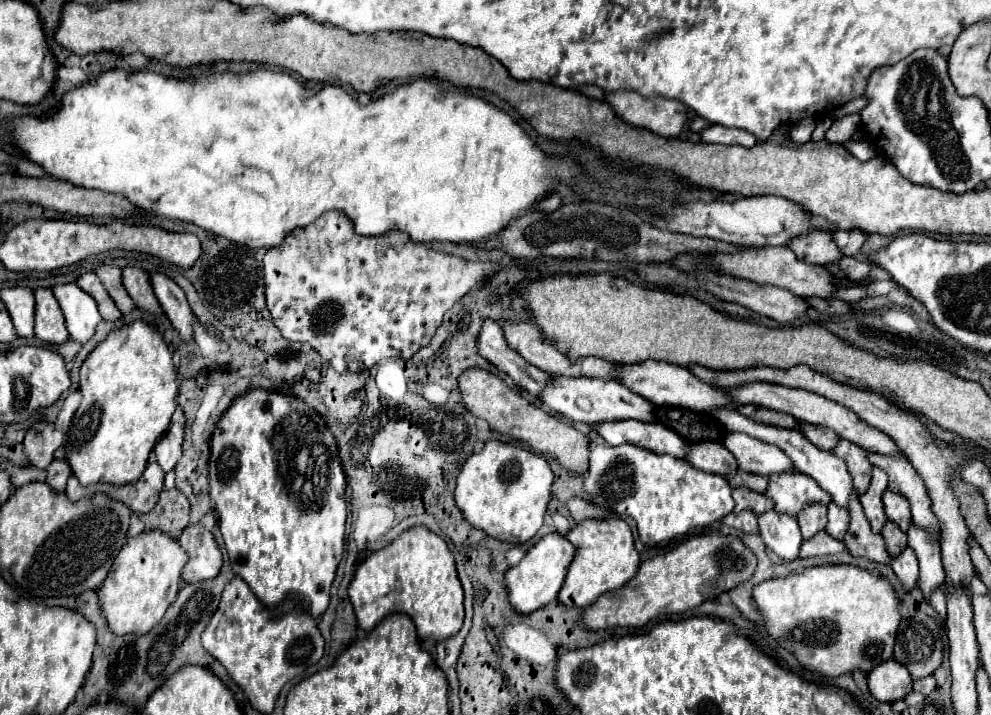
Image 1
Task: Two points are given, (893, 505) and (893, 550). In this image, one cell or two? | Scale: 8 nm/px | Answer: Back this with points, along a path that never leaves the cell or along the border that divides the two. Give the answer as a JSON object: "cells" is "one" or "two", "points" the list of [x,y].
{"cells":"two","points":[[887,520],[893,521],[894,523],[896,523],[896,525],[898,525],[898,527],[903,532],[906,532]]}

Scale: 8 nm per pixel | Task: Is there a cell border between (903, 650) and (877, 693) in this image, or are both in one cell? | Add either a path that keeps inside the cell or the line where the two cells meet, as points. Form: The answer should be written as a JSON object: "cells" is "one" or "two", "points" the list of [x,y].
{"cells":"two","points":[[893,658],[908,668],[914,680]]}

